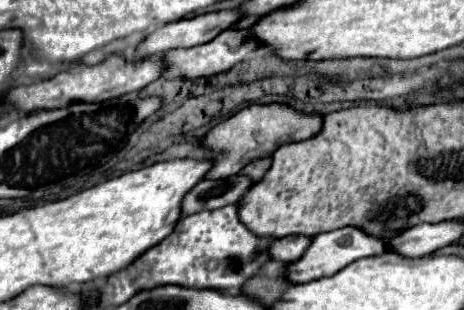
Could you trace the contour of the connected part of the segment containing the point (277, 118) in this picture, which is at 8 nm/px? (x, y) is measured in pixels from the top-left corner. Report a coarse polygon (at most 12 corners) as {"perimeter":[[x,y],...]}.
{"perimeter":[[251,104],[203,138],[207,178],[237,174],[289,142],[313,138],[321,114]]}

